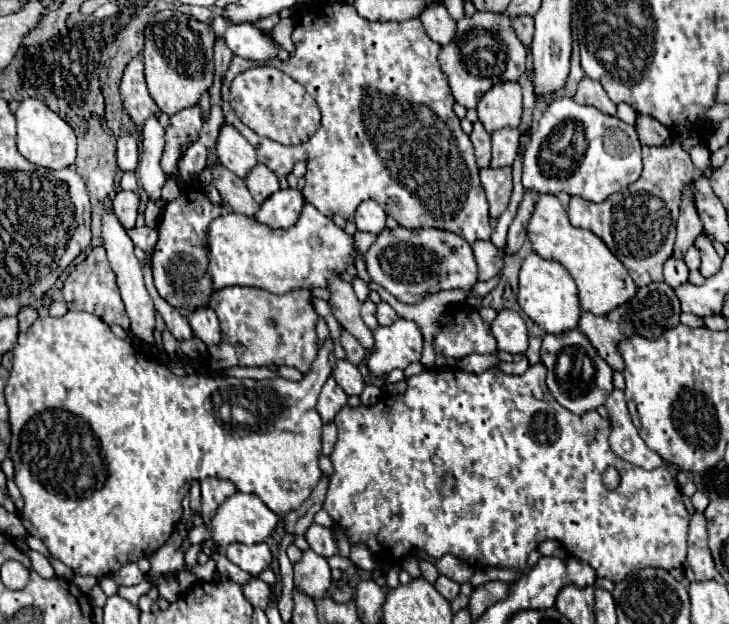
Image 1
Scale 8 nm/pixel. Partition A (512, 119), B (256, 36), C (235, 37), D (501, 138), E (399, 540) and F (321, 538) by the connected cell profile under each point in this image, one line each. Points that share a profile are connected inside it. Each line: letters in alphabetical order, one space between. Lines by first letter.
A
B C
D
E
F

